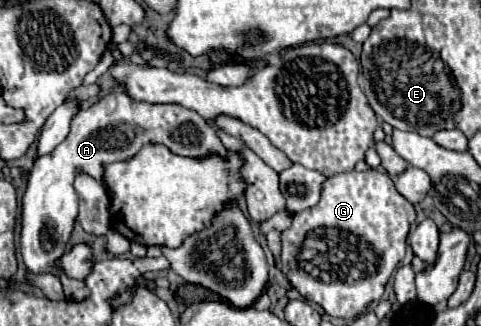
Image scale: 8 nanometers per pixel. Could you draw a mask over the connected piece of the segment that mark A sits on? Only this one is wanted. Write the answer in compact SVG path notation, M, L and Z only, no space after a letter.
M112 91L94 105L80 109L72 119L70 135L52 153L46 153L34 161L32 175L28 177L28 187L22 199L20 251L26 267L32 273L54 273L64 281L66 299L84 301L90 297L88 287L74 287L74 283L52 265L64 253L66 241L78 215L78 197L72 185L76 175L88 173L106 187L104 167L114 161L132 159L140 147L150 143L166 145L172 153L184 157L204 157L210 153L226 155L214 129L208 127L200 113L182 105L134 101L126 91Z

